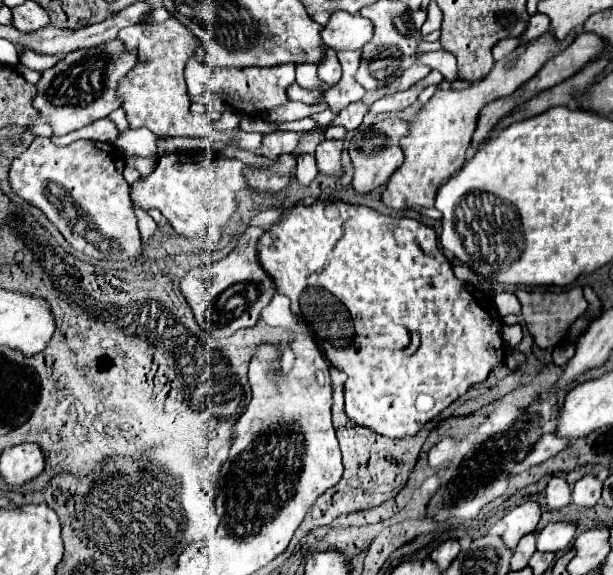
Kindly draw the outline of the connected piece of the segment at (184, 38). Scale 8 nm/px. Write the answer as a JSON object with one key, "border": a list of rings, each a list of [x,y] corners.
{"border":[[[175,17],[159,25],[139,23],[127,27],[119,33],[119,39],[127,45],[127,51],[137,49],[137,63],[119,81],[119,89],[117,89],[117,97],[127,113],[129,127],[147,127],[159,137],[211,137],[217,141],[235,139],[239,149],[251,153],[255,153],[261,147],[263,133],[245,133],[239,127],[217,133],[206,114],[192,114],[189,111],[189,93],[187,99],[183,97],[177,97],[175,101],[171,99],[173,91],[187,91],[185,65],[191,57],[197,57],[197,49],[199,49],[197,37]]]}

